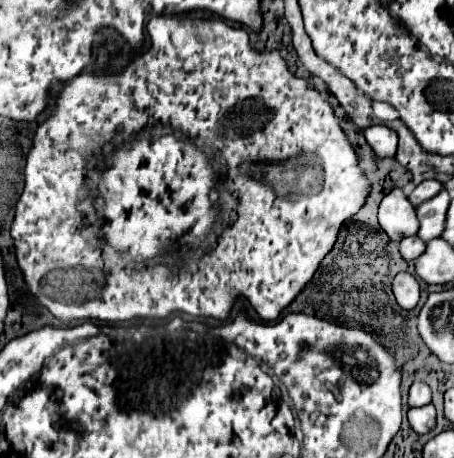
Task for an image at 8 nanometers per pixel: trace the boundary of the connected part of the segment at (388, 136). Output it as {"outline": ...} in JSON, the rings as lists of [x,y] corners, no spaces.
{"outline":[[[372,125],[364,131],[368,145],[378,157],[394,157],[398,149],[398,135],[386,125]]]}

